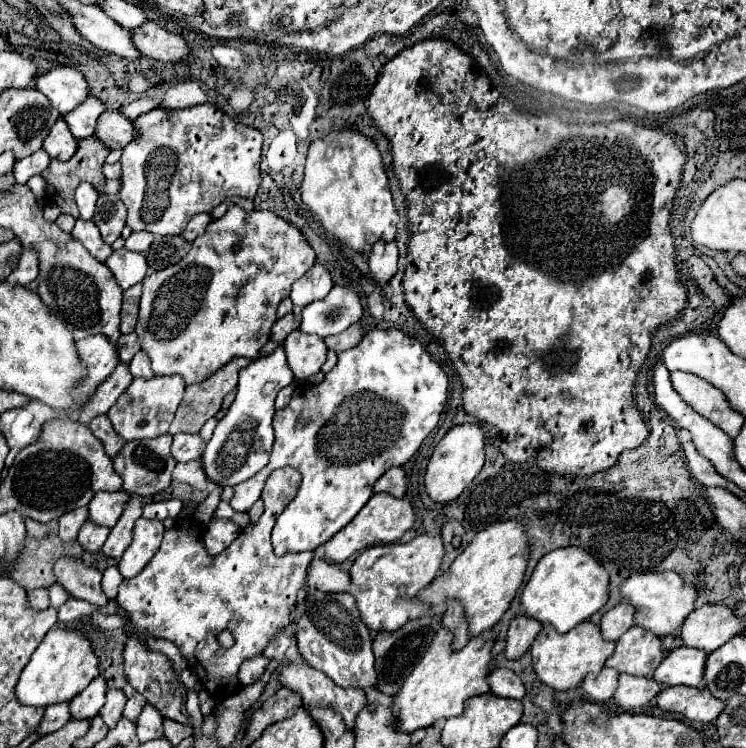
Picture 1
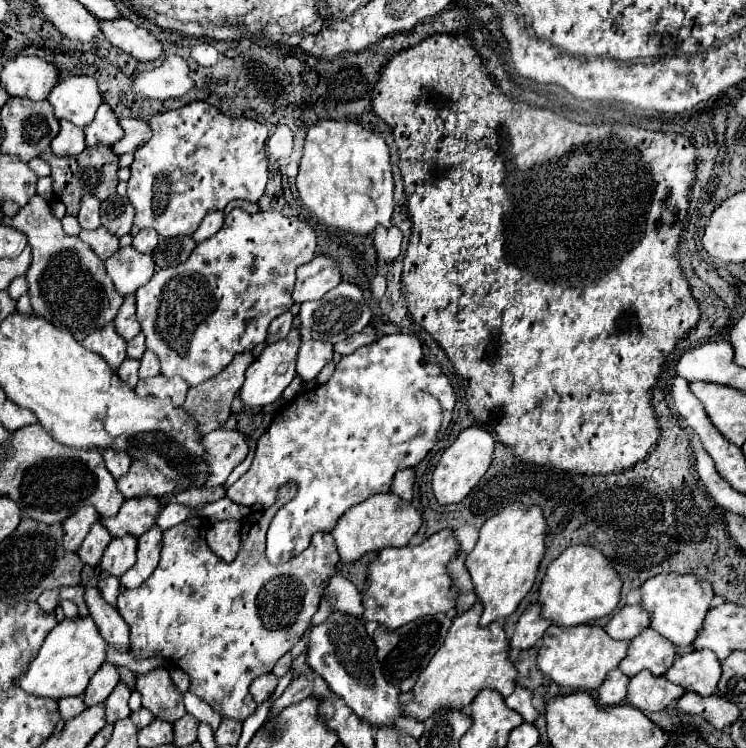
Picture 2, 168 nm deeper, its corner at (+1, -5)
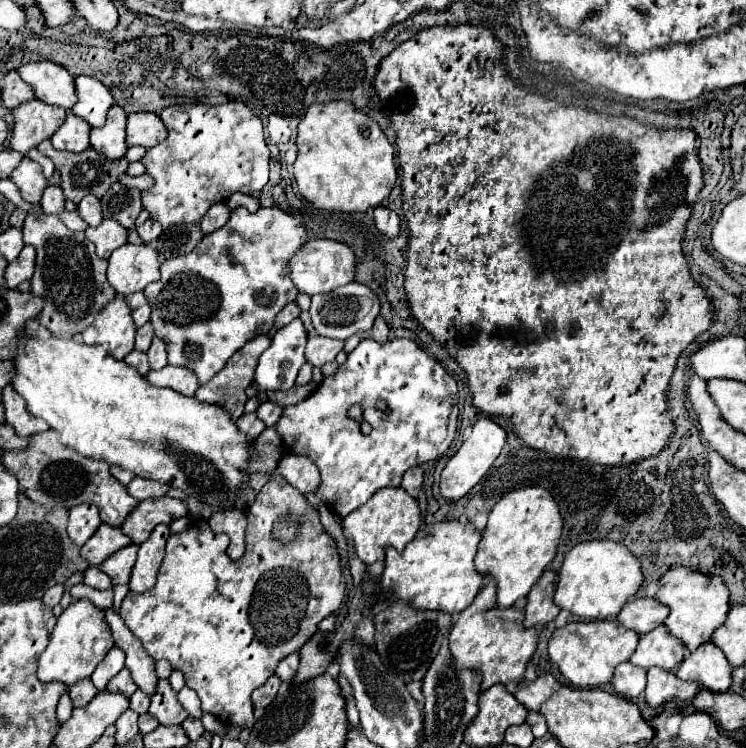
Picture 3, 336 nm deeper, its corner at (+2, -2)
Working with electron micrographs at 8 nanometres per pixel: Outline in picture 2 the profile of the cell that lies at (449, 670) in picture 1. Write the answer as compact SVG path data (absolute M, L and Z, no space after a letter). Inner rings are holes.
M477 601L467 613L455 615L453 625L447 633L445 643L439 647L435 657L419 675L413 687L413 701L407 703L405 715L425 721L437 707L469 707L481 689L495 689L503 697L509 697L515 689L517 669L509 661L509 641L503 631L503 623L489 623L487 627L479 627L483 605Z

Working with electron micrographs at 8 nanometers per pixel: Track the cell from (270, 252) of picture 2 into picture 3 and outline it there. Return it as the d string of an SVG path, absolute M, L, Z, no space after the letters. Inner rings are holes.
M276 206L260 208L254 214L246 208L236 208L226 226L204 236L190 254L166 260L160 266L160 280L148 284L144 294L152 308L150 322L154 334L166 342L168 364L190 368L198 376L198 382L206 384L248 340L258 334L268 334L274 316L298 296L298 290L288 276L288 264L306 240L308 234L304 224Z

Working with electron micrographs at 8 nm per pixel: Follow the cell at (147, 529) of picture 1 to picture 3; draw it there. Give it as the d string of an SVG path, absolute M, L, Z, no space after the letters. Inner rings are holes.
M158 524L152 530L150 538L140 544L138 558L128 582L130 592L146 592L150 590L150 586L154 586L158 568L164 558L164 544L166 544L168 534L170 534L170 528L166 524Z

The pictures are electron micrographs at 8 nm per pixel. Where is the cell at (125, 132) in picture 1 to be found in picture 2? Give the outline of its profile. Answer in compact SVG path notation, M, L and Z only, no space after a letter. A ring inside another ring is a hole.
M121 119L119 123L125 131L125 137L113 145L113 151L117 155L135 153L139 149L139 145L143 145L151 139L151 125L147 121L143 121L143 119Z

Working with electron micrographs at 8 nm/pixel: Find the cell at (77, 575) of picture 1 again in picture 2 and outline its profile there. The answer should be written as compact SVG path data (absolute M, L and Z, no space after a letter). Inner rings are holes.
M87 587L85 589L85 601L89 607L89 613L93 621L97 623L103 639L119 649L119 651L129 651L131 641L129 641L129 625L123 621L117 609L113 609L99 593L97 587Z

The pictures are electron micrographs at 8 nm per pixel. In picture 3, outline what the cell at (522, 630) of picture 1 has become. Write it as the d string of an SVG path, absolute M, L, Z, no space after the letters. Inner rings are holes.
M544 572L538 578L538 582L532 586L532 590L528 594L528 604L524 608L524 612L526 612L524 626L526 628L542 630L548 622L552 622L558 616L560 608L552 600L554 584L556 584L556 574Z

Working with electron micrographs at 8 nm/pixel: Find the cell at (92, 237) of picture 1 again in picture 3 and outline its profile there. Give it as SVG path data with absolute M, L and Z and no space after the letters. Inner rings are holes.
M102 220L100 226L96 228L86 228L84 230L86 238L90 242L96 244L96 254L100 258L108 258L112 254L112 250L120 248L122 244L126 244L126 234L128 230L122 228L118 222L114 220Z

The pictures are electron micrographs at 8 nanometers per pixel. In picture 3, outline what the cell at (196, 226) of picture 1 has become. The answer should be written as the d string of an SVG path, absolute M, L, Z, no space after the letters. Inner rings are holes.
M218 202L214 206L210 206L210 210L204 214L204 218L200 220L200 228L204 234L210 234L218 228L222 228L228 222L230 216L230 208L224 202Z

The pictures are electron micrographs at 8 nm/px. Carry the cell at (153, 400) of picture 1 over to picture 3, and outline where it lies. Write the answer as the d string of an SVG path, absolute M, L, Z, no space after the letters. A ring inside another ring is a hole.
M164 366L162 370L150 370L146 380L152 386L160 386L160 388L172 388L184 396L194 396L194 392L198 390L198 380L196 374L188 368L178 368L178 366Z

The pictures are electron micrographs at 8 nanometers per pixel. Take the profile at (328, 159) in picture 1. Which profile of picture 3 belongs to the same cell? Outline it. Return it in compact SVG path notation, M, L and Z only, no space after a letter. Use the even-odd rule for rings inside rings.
M326 102L310 106L298 124L298 158L294 176L300 194L320 210L358 214L384 206L394 182L394 148L380 126L356 110L350 102Z

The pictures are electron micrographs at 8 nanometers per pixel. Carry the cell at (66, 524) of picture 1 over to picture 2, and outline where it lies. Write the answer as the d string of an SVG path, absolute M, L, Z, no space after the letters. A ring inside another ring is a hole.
M87 505L87 507L79 509L77 513L73 513L71 517L67 517L63 521L63 529L65 529L63 547L67 551L77 551L95 521L99 521L99 513L91 505Z

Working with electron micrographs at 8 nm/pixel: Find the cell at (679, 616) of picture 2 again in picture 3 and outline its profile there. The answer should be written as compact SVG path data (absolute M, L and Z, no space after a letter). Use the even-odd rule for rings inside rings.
M672 568L658 580L656 598L670 608L670 616L664 620L664 626L684 642L684 646L694 652L700 644L708 642L712 632L726 622L728 588L720 576L708 576L690 568Z

